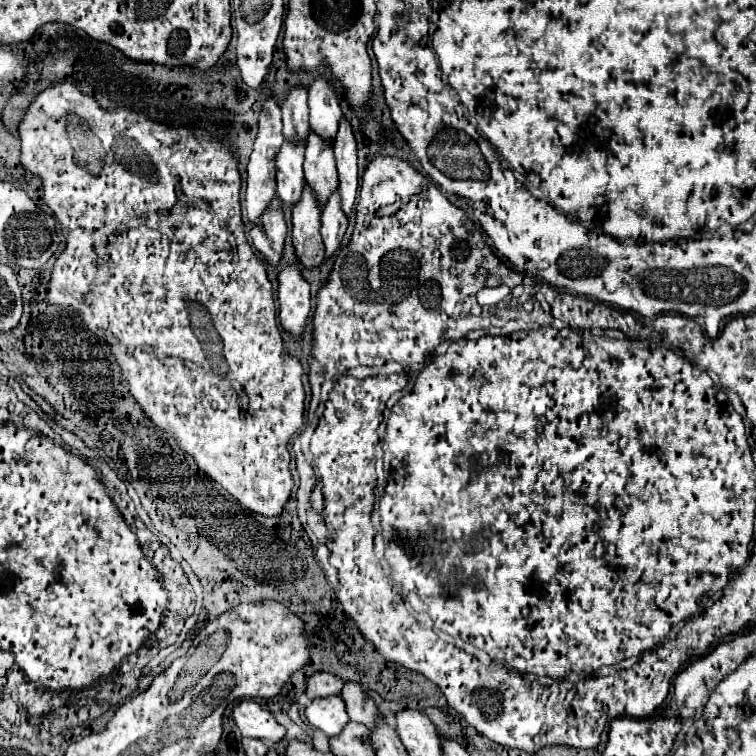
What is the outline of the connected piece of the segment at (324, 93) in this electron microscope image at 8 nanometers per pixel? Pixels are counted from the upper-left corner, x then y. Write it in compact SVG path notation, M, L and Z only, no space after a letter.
M318 78L310 86L308 104L310 104L312 130L316 134L324 136L324 140L332 142L336 132L338 132L340 120L342 120L342 110L340 110L340 104L336 100L334 88L324 78Z

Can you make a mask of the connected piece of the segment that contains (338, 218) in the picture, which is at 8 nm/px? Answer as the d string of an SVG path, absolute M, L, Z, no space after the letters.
M334 192L322 212L322 238L324 238L326 258L330 258L340 248L346 226L348 226L348 220L340 210L340 196L338 192Z

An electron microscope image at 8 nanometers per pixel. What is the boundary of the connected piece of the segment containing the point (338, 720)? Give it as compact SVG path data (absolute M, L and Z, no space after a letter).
M328 696L328 698L316 698L306 706L306 716L312 726L320 728L326 736L336 736L346 724L346 704L340 696Z

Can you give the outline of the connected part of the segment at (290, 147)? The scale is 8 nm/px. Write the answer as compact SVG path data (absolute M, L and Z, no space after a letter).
M284 142L276 158L278 166L276 182L278 182L278 198L288 210L296 206L296 200L300 200L306 184L302 162L304 162L304 144Z

